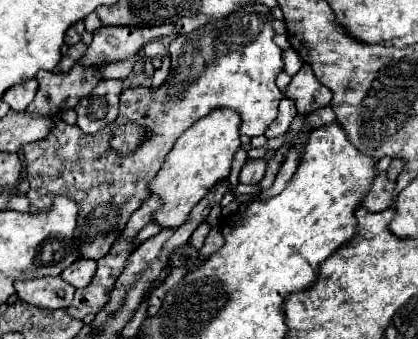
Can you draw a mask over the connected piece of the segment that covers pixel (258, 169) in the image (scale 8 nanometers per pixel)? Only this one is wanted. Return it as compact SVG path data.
M248 160L240 172L240 182L242 184L258 184L264 176L266 160Z

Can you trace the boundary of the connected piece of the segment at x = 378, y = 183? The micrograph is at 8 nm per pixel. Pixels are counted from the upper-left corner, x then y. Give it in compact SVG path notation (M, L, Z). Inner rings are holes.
M384 172L376 174L372 182L372 190L360 200L360 204L370 212L382 212L386 206L390 206L392 188L394 188L394 182L390 182Z

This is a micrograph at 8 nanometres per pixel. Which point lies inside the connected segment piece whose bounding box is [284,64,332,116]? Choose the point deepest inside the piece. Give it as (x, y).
(308, 94)

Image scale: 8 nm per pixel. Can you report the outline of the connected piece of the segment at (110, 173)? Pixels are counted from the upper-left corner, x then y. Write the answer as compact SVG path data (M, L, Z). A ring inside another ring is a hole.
M262 4L244 6L238 12L232 12L226 18L214 20L190 34L176 36L168 46L168 56L172 60L172 68L168 78L162 82L162 86L146 88L136 86L122 92L120 98L120 116L116 118L116 124L112 128L104 128L104 132L98 132L96 136L84 134L78 126L70 126L64 120L56 120L56 126L52 132L38 142L24 146L24 158L26 158L26 176L30 180L30 212L42 212L52 206L52 200L56 196L68 196L78 202L80 216L78 216L78 228L76 228L76 242L80 244L82 258L100 260L108 254L114 240L124 230L130 214L140 208L144 200L148 200L148 182L158 174L162 168L162 162L166 154L172 150L174 142L188 130L196 120L204 118L216 108L232 108L240 114L240 134L244 136L260 136L266 132L266 128L274 122L278 114L278 104L282 100L282 92L274 84L280 70L284 70L282 64L282 50L274 44L274 30L270 22L270 8ZM124 124L138 124L144 130L142 144L136 148L136 152L122 156L110 146L110 138L114 128Z

